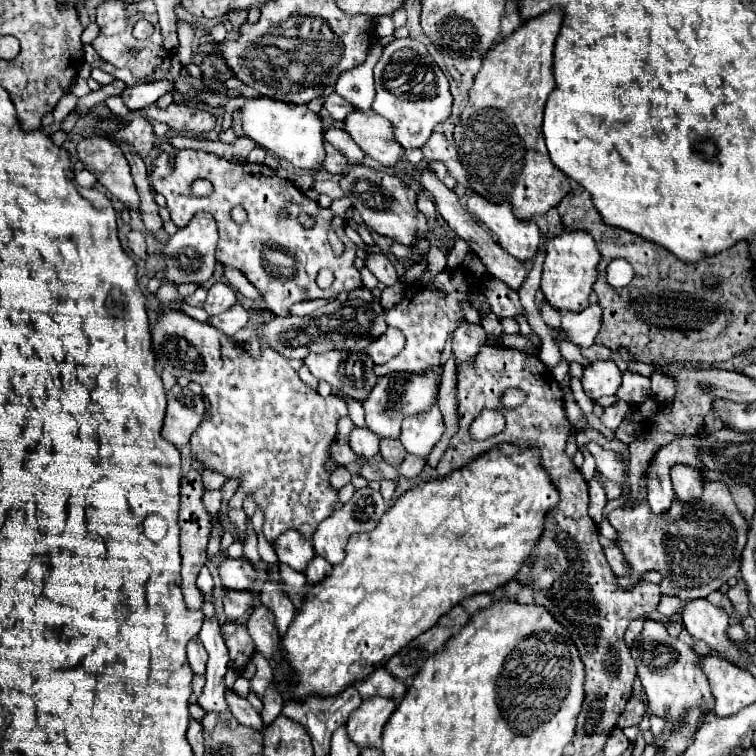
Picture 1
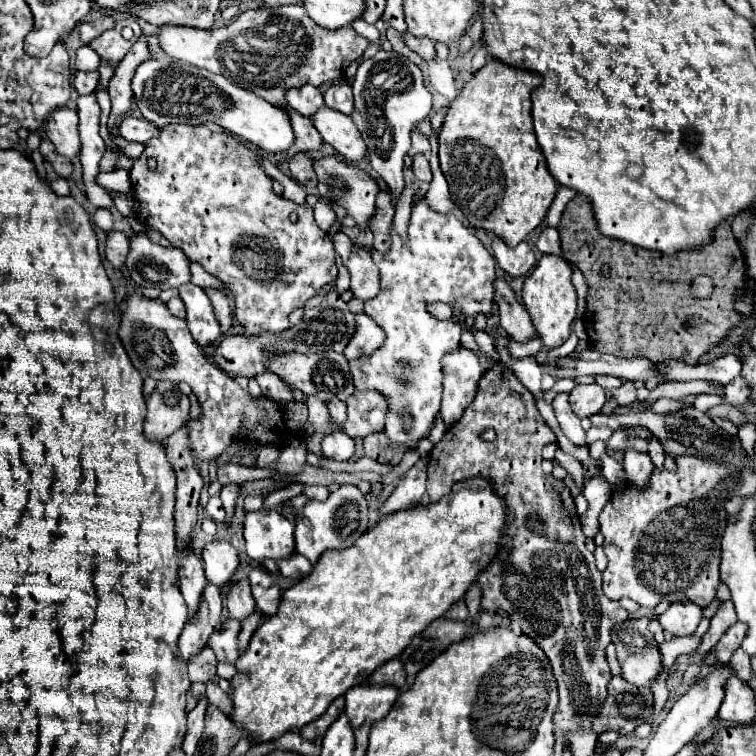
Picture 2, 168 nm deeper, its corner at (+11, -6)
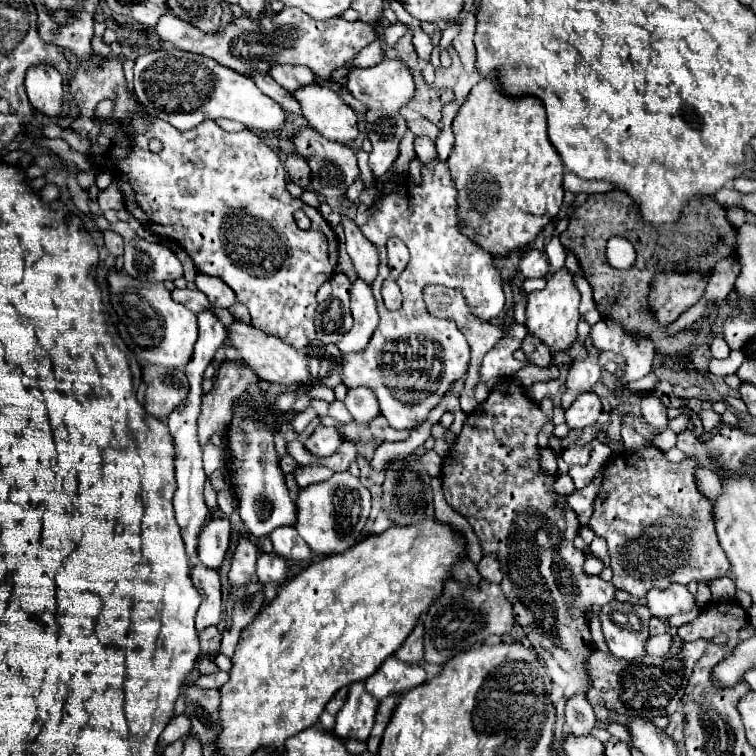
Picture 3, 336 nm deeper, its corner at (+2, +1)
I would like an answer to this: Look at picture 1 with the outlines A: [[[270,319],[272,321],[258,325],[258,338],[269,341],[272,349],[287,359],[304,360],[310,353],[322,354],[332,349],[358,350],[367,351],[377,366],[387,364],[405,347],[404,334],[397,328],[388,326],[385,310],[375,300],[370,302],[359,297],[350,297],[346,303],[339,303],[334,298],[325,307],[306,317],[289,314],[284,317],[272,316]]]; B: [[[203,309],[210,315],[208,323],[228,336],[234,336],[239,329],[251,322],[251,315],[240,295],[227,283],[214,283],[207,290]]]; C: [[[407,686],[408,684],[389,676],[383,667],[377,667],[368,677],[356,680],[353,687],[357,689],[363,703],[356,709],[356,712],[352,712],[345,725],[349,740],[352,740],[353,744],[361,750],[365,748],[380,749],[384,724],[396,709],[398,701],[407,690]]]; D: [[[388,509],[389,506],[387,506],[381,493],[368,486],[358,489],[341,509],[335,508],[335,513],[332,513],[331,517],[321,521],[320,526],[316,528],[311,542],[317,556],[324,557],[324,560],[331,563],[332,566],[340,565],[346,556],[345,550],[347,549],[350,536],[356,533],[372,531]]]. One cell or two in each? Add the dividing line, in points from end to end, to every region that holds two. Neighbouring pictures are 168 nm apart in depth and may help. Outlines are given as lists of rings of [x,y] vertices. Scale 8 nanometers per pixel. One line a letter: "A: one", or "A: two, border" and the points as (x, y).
A: two, border (388, 326), (377, 339), (366, 350)
B: two, border (240, 301), (237, 301), (223, 312), (210, 316)
C: two, border (363, 701), (374, 696), (381, 696), (385, 699), (391, 699), (396, 703)
D: one

